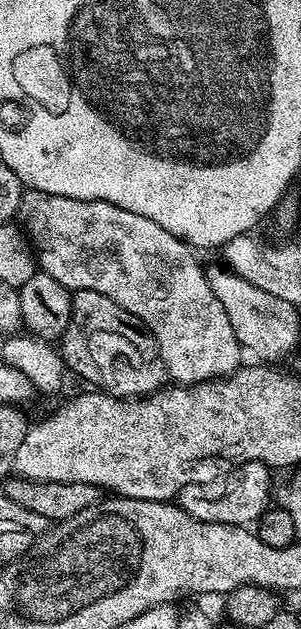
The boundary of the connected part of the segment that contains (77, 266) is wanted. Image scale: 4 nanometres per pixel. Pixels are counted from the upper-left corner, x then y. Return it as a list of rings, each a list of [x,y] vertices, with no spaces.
[[[33,188],[22,192],[18,216],[33,244],[40,270],[72,292],[102,293],[140,320],[153,335],[166,374],[176,384],[192,386],[209,379],[224,378],[240,367],[243,349],[232,332],[231,321],[223,305],[216,300],[211,285],[207,283],[204,266],[201,267],[188,244],[168,233],[161,225],[109,202],[87,202]]]

